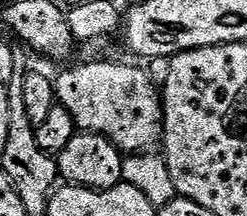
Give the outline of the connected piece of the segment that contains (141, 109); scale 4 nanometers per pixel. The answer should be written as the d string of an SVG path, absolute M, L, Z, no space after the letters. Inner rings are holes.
M82 63L79 67L70 67L62 76L57 76L54 79L54 97L57 106L68 109L68 113L78 131L90 131L94 135L102 135L118 146L119 151L123 153L150 153L159 146L162 137L162 97L159 88L154 86L147 72L141 66L140 68L133 67L130 63Z

